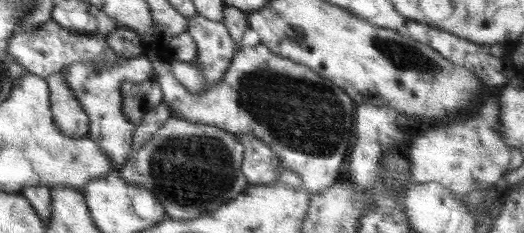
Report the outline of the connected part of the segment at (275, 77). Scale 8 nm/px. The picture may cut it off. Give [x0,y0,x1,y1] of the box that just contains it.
[145,45,354,194]

